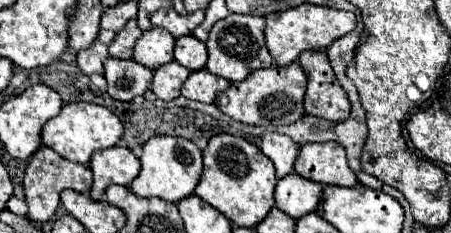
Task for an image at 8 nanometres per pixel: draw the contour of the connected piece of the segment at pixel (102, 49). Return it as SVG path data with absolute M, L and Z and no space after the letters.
M100 30L96 42L86 48L86 50L80 50L78 52L78 68L90 76L90 74L102 74L104 72L104 60L108 58L108 44L112 42L114 38L114 32L112 30Z

